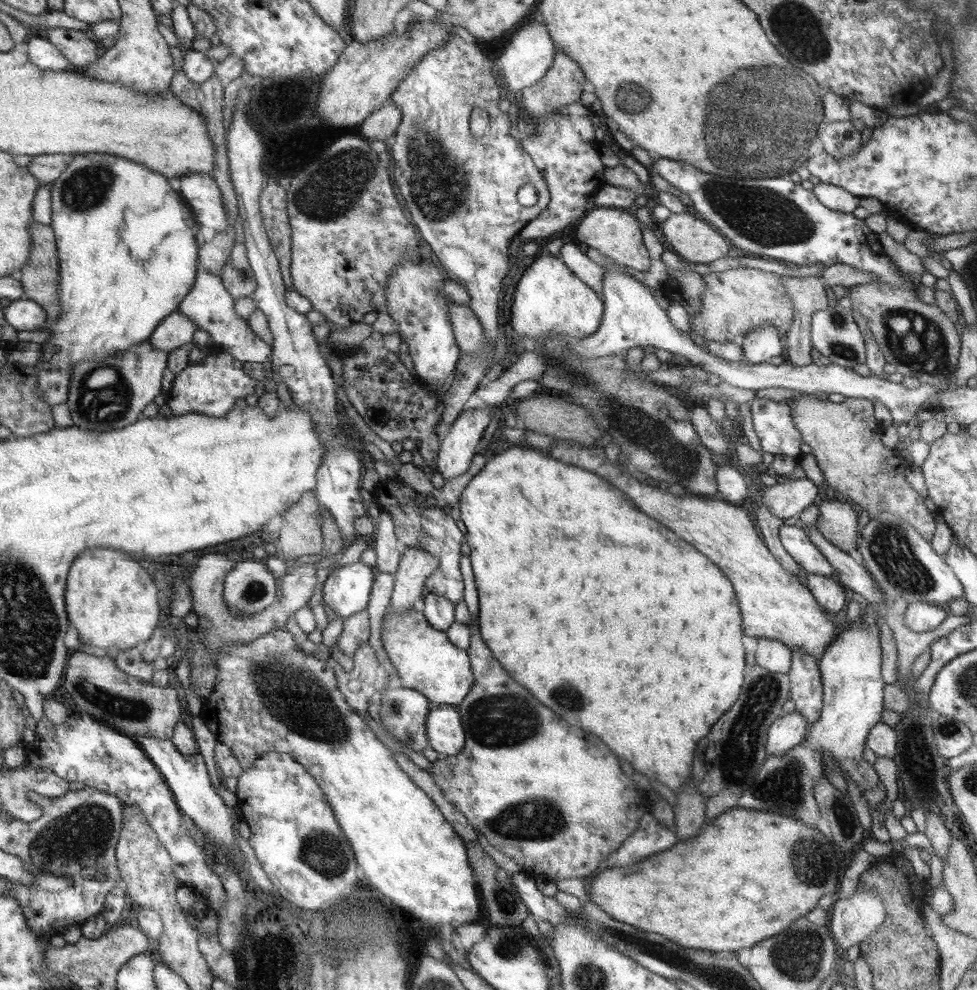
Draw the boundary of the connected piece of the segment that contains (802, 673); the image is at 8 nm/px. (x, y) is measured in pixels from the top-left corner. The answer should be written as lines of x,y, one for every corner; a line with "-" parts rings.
793,650
792,667
787,675
790,682
790,699
796,703
808,722
816,723
823,708
823,685
819,669
819,658
804,652

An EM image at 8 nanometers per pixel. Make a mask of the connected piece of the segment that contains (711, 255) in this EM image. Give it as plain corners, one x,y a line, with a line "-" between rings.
692,211
672,213
662,226
676,255
692,264
709,264
729,256
732,244
716,227

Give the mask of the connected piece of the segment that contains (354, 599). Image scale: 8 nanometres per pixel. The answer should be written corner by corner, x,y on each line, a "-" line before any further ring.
361,560
351,565
344,565
334,569
324,582
322,592
324,606
328,610
329,616
336,614
336,616
340,616
344,620
358,614
360,611
366,610
376,571
374,567
367,566

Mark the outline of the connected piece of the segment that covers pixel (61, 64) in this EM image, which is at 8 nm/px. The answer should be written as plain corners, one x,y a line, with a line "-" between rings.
37,35
26,43
30,60
47,71
70,71
70,62
62,56
62,51
42,35

